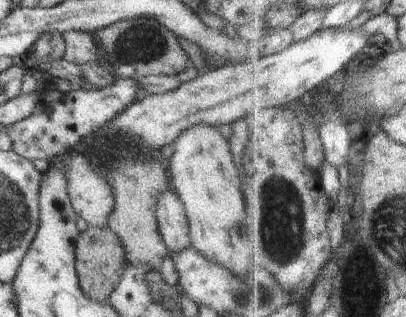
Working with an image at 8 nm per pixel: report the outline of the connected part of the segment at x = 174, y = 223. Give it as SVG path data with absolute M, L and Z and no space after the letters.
M168 189L158 197L156 218L160 235L169 255L191 246L189 224L180 197Z

